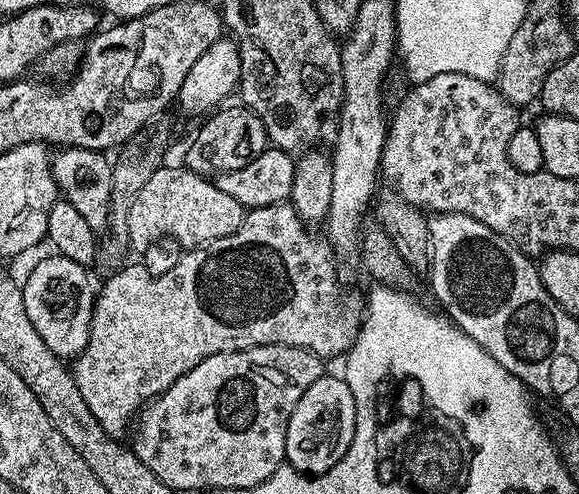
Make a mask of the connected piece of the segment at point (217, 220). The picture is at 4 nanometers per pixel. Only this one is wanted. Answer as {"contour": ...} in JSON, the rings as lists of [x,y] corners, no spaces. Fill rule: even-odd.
{"contour":[[[178,166],[158,167],[141,188],[141,193],[137,193],[137,201],[133,201],[133,209],[129,209],[127,218],[127,242],[132,248],[141,246],[143,239],[151,243],[155,235],[163,234],[172,235],[186,245],[202,245],[229,237],[242,225],[245,208],[235,198],[217,189],[208,176],[188,171],[186,166]]]}

